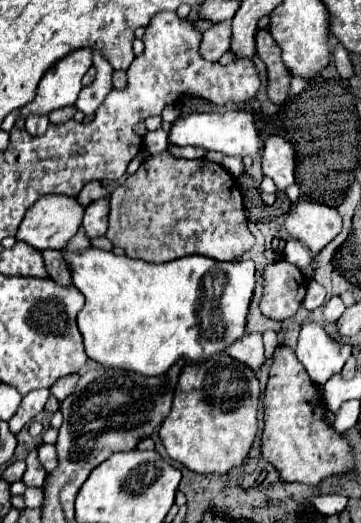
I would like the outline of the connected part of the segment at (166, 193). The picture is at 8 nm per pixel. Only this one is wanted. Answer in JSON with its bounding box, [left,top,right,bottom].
[105,151,255,263]

